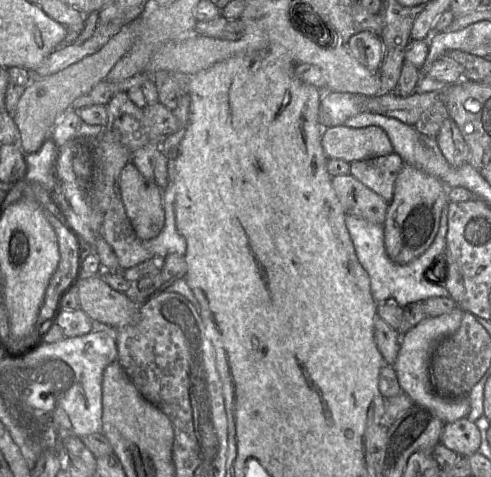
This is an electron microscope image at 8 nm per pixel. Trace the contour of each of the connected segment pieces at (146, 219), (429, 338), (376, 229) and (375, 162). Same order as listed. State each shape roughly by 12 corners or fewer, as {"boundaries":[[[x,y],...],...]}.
{"boundaries":[[[133,162],[118,190],[141,241],[165,223],[163,190]],[[464,312],[426,316],[400,338],[393,364],[402,392],[445,424],[467,417],[467,395],[431,384],[436,346]],[[446,208],[431,245],[406,264],[388,257],[382,225],[345,225],[376,304],[449,296]],[[392,152],[350,162],[349,173],[389,202],[404,165]]]}

